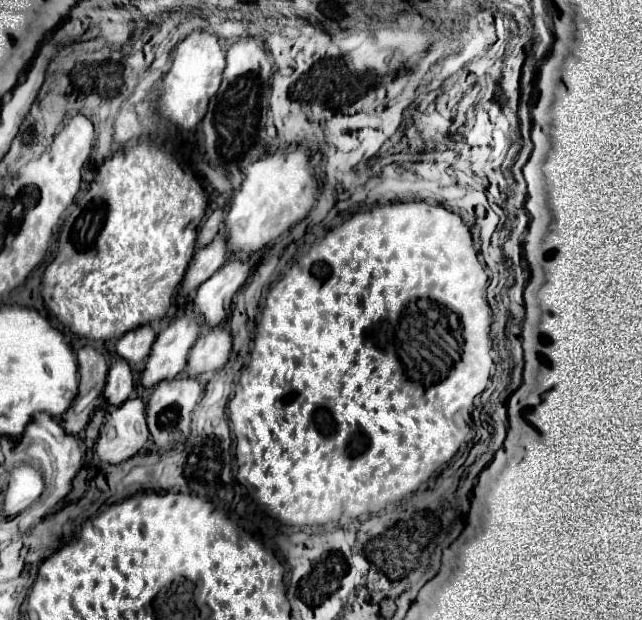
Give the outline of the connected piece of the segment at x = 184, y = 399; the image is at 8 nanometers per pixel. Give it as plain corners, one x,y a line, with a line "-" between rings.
179,374
171,382
161,382
159,386
155,386
153,394
147,396
147,428
155,452
165,452
175,444
187,440
191,426
191,412
197,400
201,398
201,394
203,394
203,386
199,384
199,378
187,378
185,374

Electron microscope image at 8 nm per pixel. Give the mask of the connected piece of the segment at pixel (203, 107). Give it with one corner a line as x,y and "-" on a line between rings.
197,30
181,40
173,50
173,64
169,72
163,74
161,106
157,114
179,130
195,130
195,126
207,114
209,100
217,94
221,84
221,74
225,68
225,54
221,50
219,38
215,34

